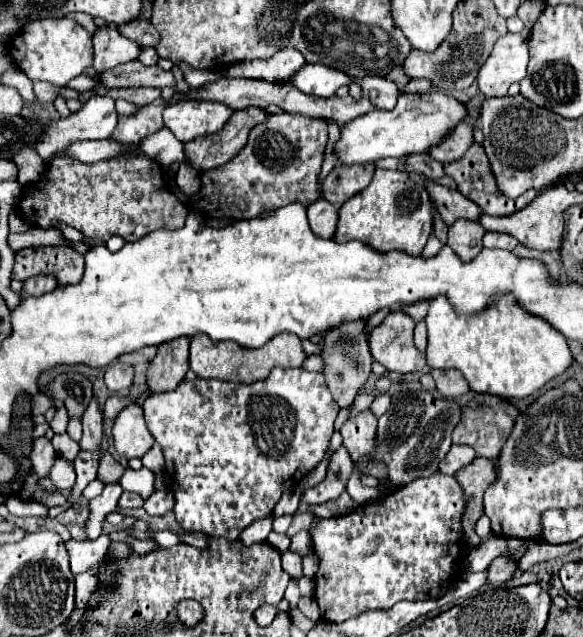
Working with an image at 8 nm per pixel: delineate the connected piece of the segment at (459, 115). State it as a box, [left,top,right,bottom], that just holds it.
[334,91,466,165]

